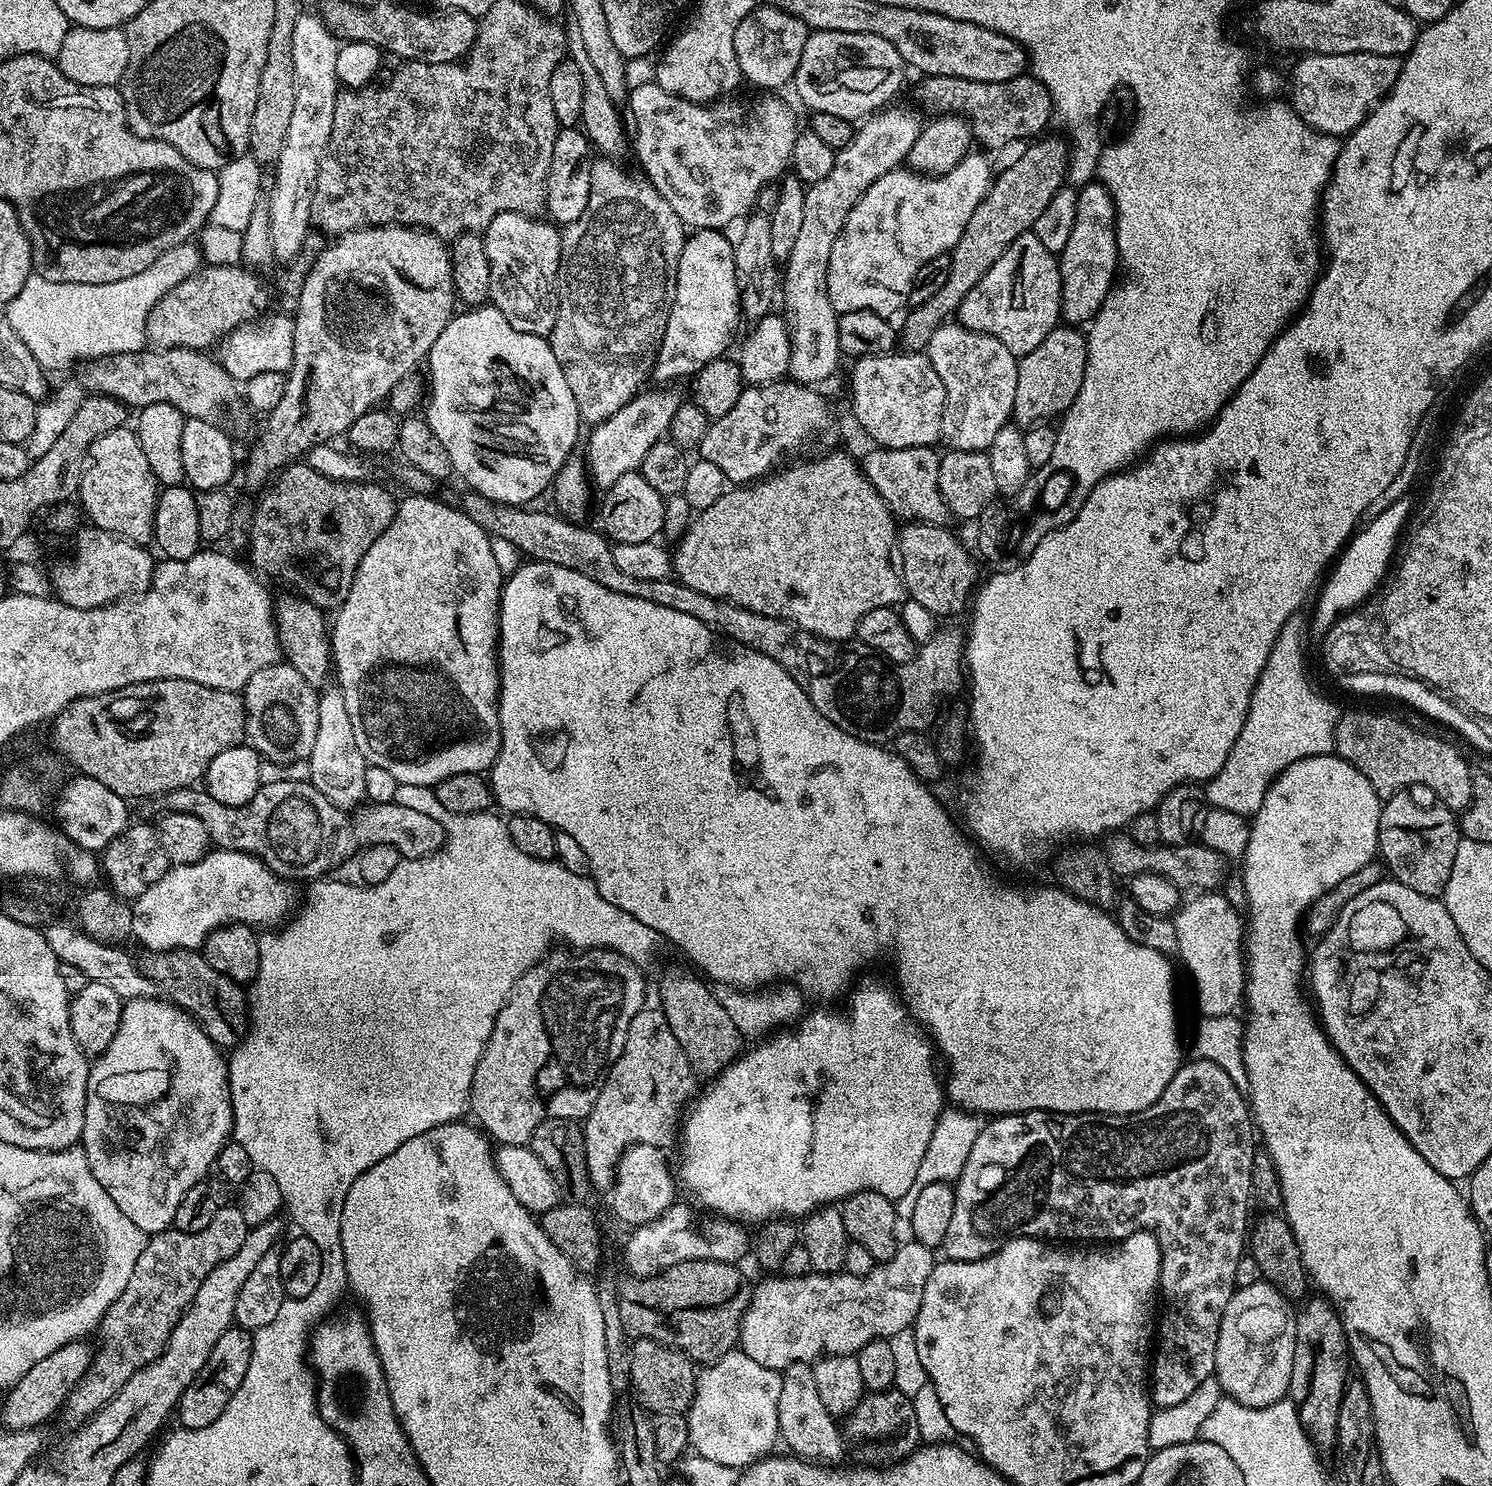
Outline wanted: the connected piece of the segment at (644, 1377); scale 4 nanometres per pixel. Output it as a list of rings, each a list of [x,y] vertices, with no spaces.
[[[636,1340],[630,1351],[630,1388],[636,1391],[635,1403],[655,1414],[685,1414],[692,1405],[696,1389],[697,1365],[678,1348],[671,1348],[653,1340]]]

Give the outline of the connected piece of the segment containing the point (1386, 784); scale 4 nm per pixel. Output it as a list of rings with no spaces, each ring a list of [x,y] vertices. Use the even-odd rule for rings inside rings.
[[[1348,712],[1345,716],[1343,713],[1336,721],[1334,752],[1362,770],[1366,782],[1370,782],[1382,798],[1411,789],[1411,784],[1421,784],[1429,788],[1445,808],[1463,810],[1472,801],[1474,772],[1468,769],[1463,754],[1454,745],[1428,732],[1419,732],[1392,716],[1383,716],[1380,712]]]

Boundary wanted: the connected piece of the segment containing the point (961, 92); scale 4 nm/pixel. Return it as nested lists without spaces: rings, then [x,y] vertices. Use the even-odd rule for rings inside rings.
[[[1032,74],[989,84],[966,78],[924,76],[917,82],[912,96],[925,113],[963,114],[972,128],[975,143],[984,150],[1004,148],[1011,140],[1031,141],[1045,131],[1043,128],[1047,126],[1048,120],[1050,124],[1054,116],[1052,99],[1046,86],[1042,86],[1042,82]]]

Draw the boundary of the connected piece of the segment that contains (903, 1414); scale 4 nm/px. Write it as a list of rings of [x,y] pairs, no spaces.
[[[897,1390],[887,1392],[868,1392],[854,1406],[854,1410],[848,1413],[842,1424],[842,1432],[850,1445],[850,1456],[853,1456],[855,1463],[860,1466],[887,1466],[897,1464],[904,1460],[910,1453],[921,1447],[920,1431],[918,1430],[918,1418],[914,1414],[912,1397]]]

